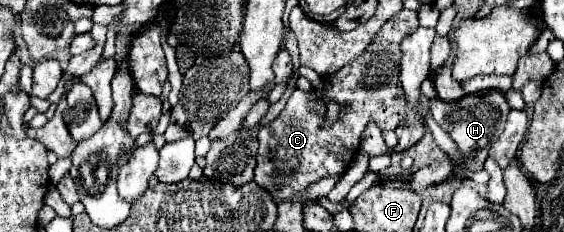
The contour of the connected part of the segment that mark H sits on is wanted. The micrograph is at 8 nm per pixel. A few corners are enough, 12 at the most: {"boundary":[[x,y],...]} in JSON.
{"boundary":[[501,91],[431,99],[431,115],[463,151],[457,175],[481,171],[503,133]]}

